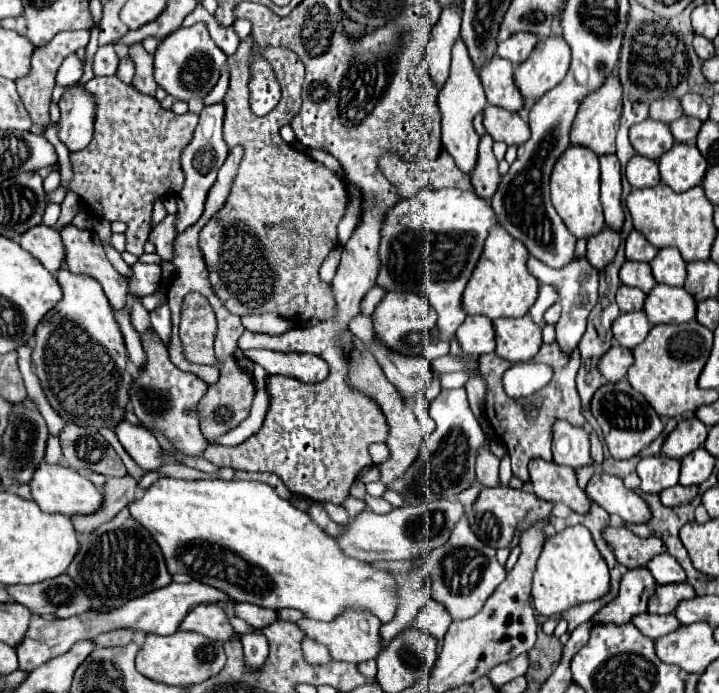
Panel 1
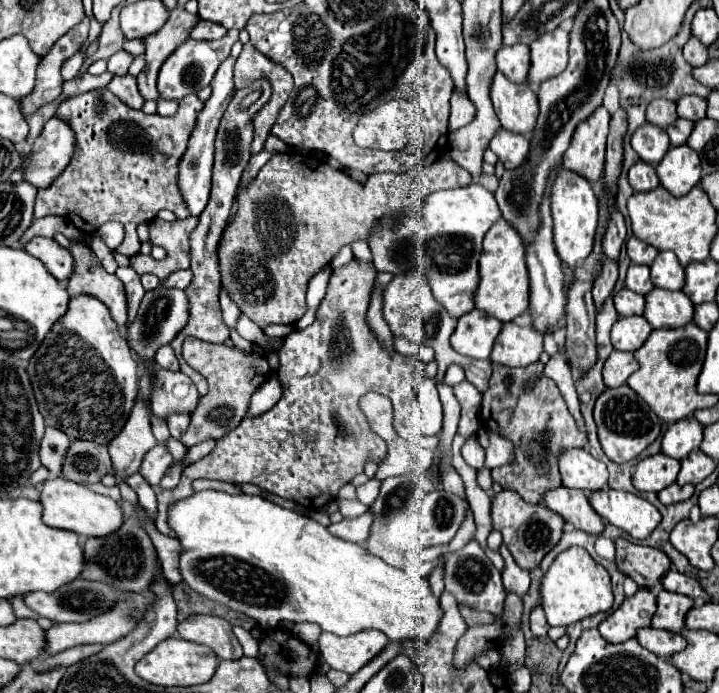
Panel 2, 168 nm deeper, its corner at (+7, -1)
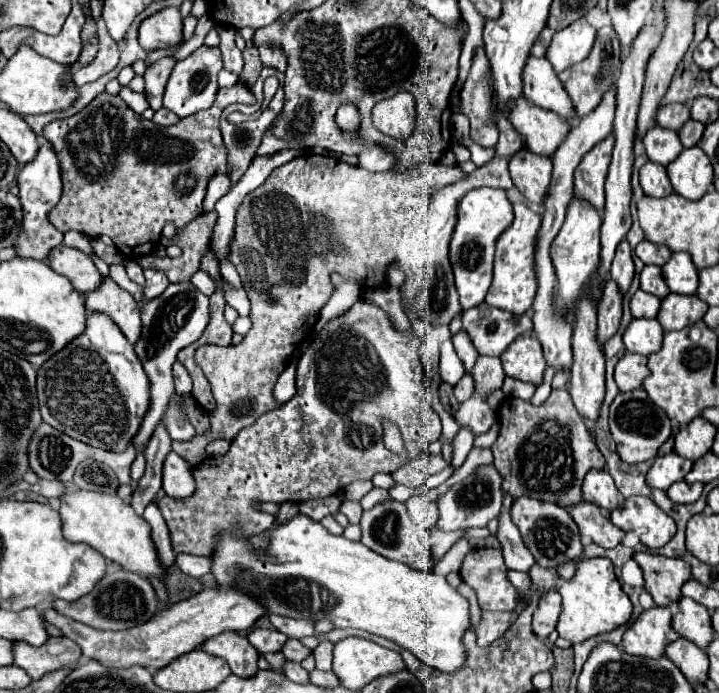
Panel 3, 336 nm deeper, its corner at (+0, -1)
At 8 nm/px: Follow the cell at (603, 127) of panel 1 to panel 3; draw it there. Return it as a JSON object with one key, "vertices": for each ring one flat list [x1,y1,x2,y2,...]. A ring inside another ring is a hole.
{"vertices":[[613,135,605,137,599,141,577,165,575,169,575,195,587,199,593,203,599,211,603,209,605,195,603,195,603,185,607,177,607,167,611,161,611,151,613,151]]}

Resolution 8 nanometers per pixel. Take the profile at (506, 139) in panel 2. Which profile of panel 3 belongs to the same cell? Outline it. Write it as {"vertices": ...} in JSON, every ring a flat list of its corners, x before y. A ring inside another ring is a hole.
{"vertices":[[521,149,511,157,509,171,515,187,531,203,541,205,551,181,551,159,547,159,545,155,535,155,527,149]]}

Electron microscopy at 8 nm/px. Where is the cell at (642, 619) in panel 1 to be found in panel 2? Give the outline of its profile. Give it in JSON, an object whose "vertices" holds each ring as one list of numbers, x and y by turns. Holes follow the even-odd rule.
{"vertices":[[648,627,648,629,640,629,638,631,638,643,642,647,646,647,648,651,656,653,658,657,670,659,670,655,682,651,682,647,686,645,686,639,680,633]]}

